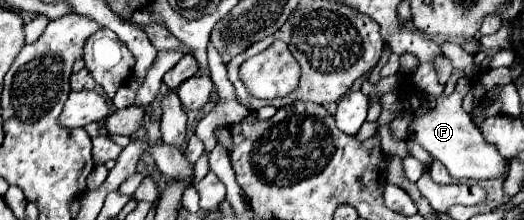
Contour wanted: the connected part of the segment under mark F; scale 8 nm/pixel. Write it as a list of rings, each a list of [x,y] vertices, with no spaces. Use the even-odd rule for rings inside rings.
[[[459,79],[457,81],[457,89],[453,95],[445,97],[437,97],[437,105],[435,109],[413,117],[413,121],[409,123],[409,139],[419,143],[433,159],[441,161],[447,171],[451,173],[451,177],[465,177],[465,179],[495,179],[499,175],[505,175],[505,159],[499,155],[499,151],[485,143],[481,131],[477,129],[477,125],[471,121],[471,115],[463,111],[461,101],[467,95],[467,91],[471,89],[469,79]]]

